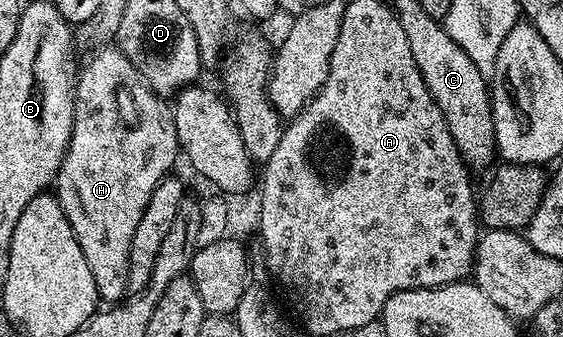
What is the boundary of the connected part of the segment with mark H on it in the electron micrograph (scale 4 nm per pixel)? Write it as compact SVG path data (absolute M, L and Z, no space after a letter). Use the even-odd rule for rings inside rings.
M97 49L100 50L96 58L78 73L74 85L74 127L60 170L56 172L54 196L64 208L66 219L78 239L78 247L82 247L82 255L86 255L86 263L90 263L90 275L94 275L94 287L101 302L116 303L126 293L130 239L134 239L134 231L138 231L138 222L142 220L142 211L146 211L146 203L150 203L150 195L154 195L154 187L158 187L160 180L169 176L177 164L172 149L180 153L182 146L176 134L173 106L169 102L167 105L164 102L167 100L149 89L147 84L140 85L140 81L136 81L136 73L132 73L135 67L121 49ZM120 101L132 101L132 113L127 113Z

